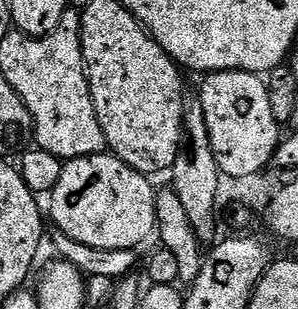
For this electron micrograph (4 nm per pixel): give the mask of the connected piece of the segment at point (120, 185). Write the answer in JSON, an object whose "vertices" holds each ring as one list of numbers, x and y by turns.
{"vertices":[[104,151,93,155,92,157,78,157,72,161,66,162,61,171,61,183,57,183,57,187,49,195,51,201,51,213,49,209,49,217,55,220,54,228,63,232,69,239,76,240,77,243,89,244,90,247,97,248,113,248,113,249,134,249,140,248,139,244,146,239,147,236,156,232,155,228,155,195,157,192,156,186,151,186,146,176,139,173,136,169,130,169,124,161,119,160,118,157,112,155,110,152]]}

